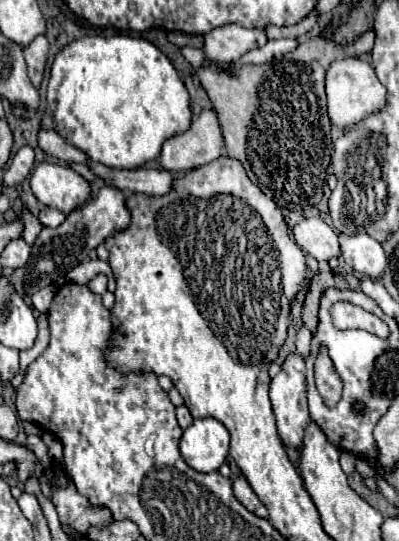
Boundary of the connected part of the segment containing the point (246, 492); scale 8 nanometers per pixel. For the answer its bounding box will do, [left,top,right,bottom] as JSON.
[233,475,269,519]

